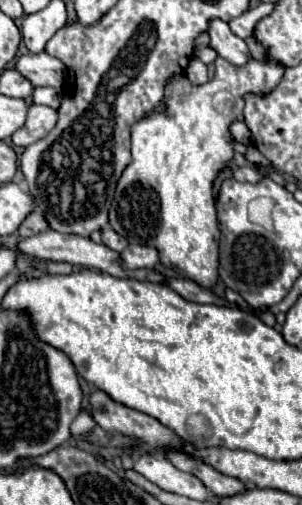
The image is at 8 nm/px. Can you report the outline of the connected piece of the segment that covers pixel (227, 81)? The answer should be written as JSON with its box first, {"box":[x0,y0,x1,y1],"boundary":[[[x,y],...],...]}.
{"box":[109,58,285,288],"boundary":[[[225,58],[215,60],[215,78],[209,84],[193,86],[187,78],[171,78],[165,88],[167,110],[163,114],[151,114],[131,128],[131,154],[133,162],[125,168],[113,204],[109,208],[109,224],[119,234],[125,236],[129,244],[155,246],[159,260],[165,268],[179,270],[185,278],[197,282],[201,288],[213,288],[217,284],[217,250],[219,250],[219,224],[213,198],[213,180],[221,168],[233,160],[233,144],[229,134],[229,124],[233,120],[243,120],[243,94],[271,92],[283,78],[285,68],[269,60],[249,60],[249,64],[237,68]]]}

